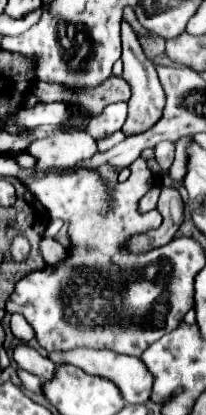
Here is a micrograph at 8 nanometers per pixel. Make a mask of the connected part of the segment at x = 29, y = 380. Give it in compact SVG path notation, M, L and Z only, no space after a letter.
M18 368L16 370L18 372L18 378L22 380L22 384L24 384L24 388L28 388L28 390L32 390L32 392L42 392L40 390L40 380L38 380L38 376L34 376L32 372L26 372L26 370L22 370L22 368Z

